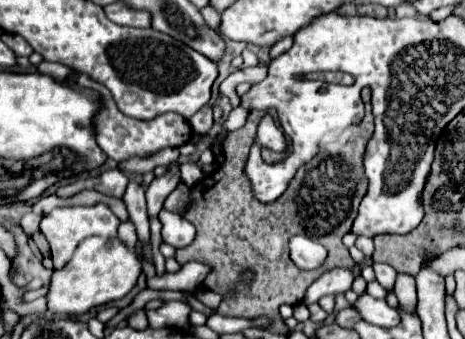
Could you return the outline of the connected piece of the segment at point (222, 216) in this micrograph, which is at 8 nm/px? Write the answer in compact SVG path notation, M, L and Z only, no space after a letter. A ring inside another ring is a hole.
M368 87L362 91L362 101L366 105L364 119L358 125L346 127L340 139L320 147L316 157L296 171L290 187L274 203L260 203L244 175L246 157L256 139L258 121L266 111L250 111L248 123L240 131L226 135L222 143L226 163L192 187L192 207L184 213L184 217L196 227L196 239L176 253L176 261L180 265L186 261L200 261L212 267L204 287L224 297L220 303L220 315L244 319L268 315L278 323L278 307L284 303L300 303L306 289L322 273L334 267L350 267L354 277L360 277L360 269L350 257L348 247L342 243L342 237L350 233L356 209L368 185L362 165L366 143L374 131ZM292 235L306 235L324 245L328 249L326 263L314 271L298 269L290 259L288 249ZM248 269L254 271L254 281L242 283L242 273Z

